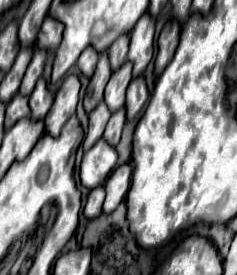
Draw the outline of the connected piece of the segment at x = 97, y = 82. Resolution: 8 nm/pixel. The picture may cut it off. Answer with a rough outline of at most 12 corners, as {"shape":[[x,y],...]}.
{"shape":[[102,52],[86,88],[84,110],[90,114],[110,80],[108,54]]}

